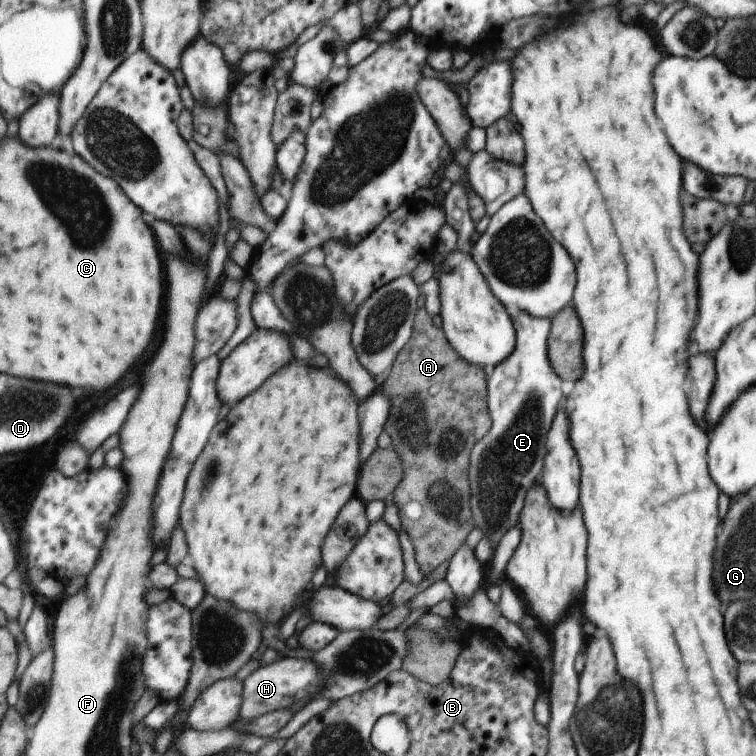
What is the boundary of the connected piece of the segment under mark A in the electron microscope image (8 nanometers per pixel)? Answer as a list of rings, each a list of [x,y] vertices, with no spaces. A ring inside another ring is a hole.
[[[418,308],[412,320],[411,336],[396,354],[389,376],[382,377],[381,390],[391,400],[389,416],[385,419],[383,431],[390,436],[390,446],[398,450],[403,461],[403,480],[394,488],[391,499],[398,508],[400,526],[408,534],[415,562],[423,578],[426,578],[429,572],[435,572],[439,564],[447,562],[462,544],[467,544],[467,536],[471,536],[471,529],[476,527],[471,514],[471,488],[467,470],[471,446],[491,428],[491,413],[488,412],[487,404],[489,371],[488,367],[472,365],[460,358],[454,348],[451,348],[446,332],[439,328],[439,324],[435,324],[435,316],[429,316],[425,309]],[[403,398],[415,398],[417,402],[421,400],[421,404],[417,404],[417,408],[411,404],[403,404]],[[409,502],[417,502],[421,506],[421,515],[417,518],[405,516],[405,506]]]

